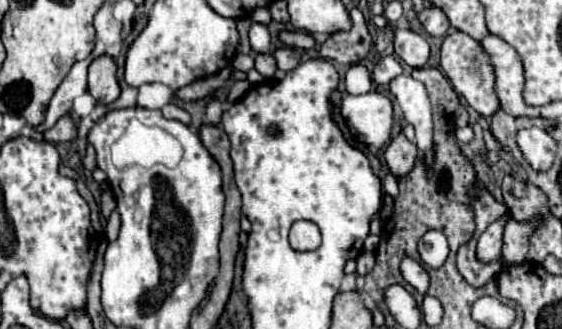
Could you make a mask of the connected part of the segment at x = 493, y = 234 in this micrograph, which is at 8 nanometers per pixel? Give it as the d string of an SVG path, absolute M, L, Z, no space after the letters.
M510 213L504 217L496 219L494 223L488 225L488 229L480 235L478 247L476 247L476 257L482 263L488 261L502 261L502 235L504 235L504 225L510 221Z

